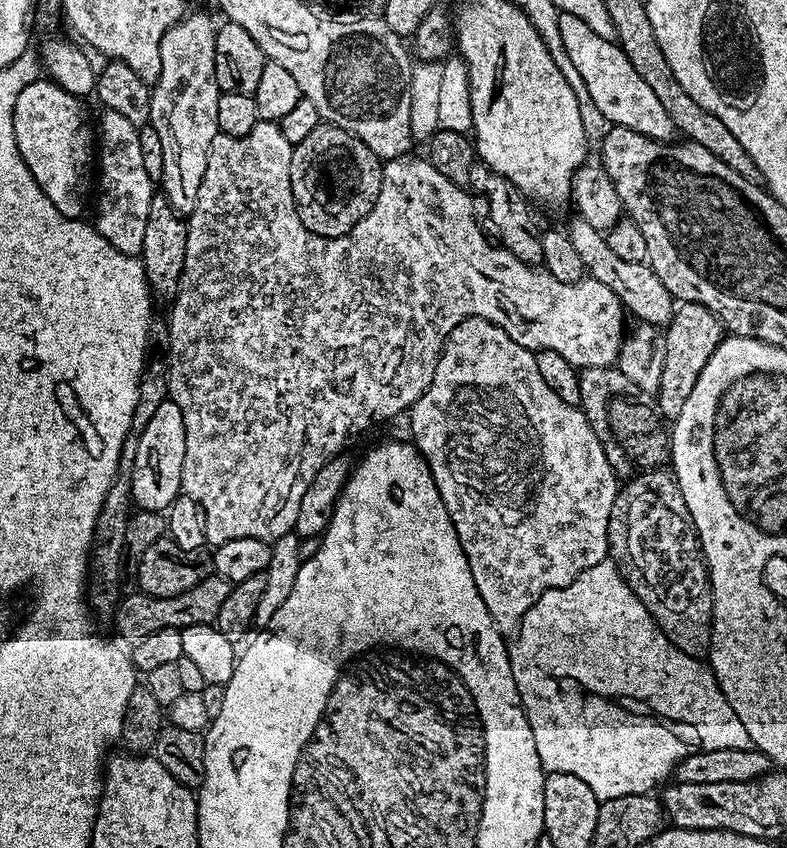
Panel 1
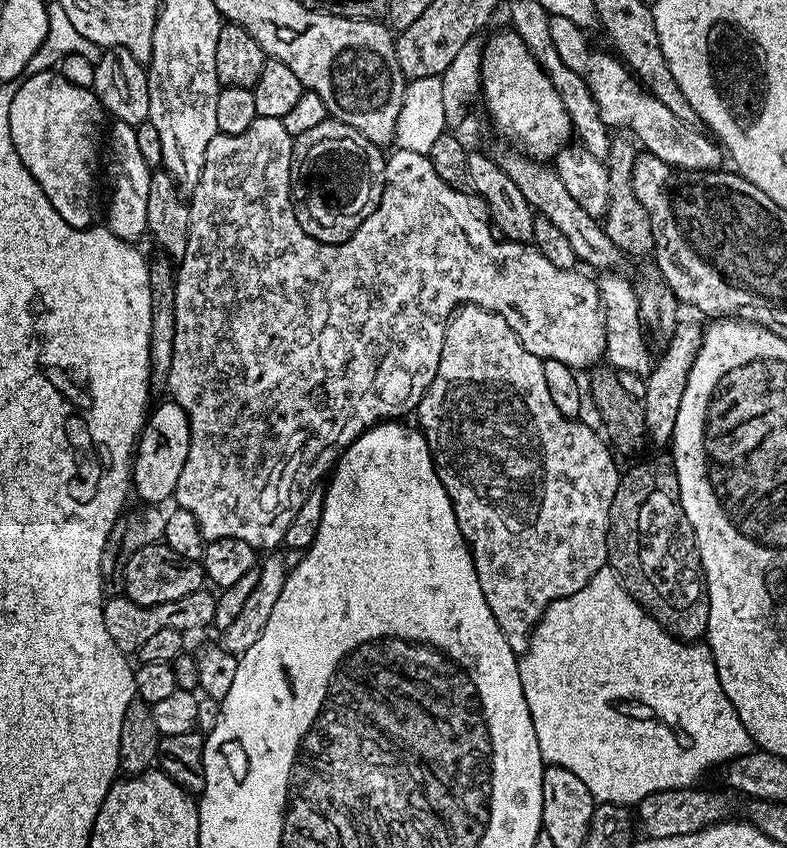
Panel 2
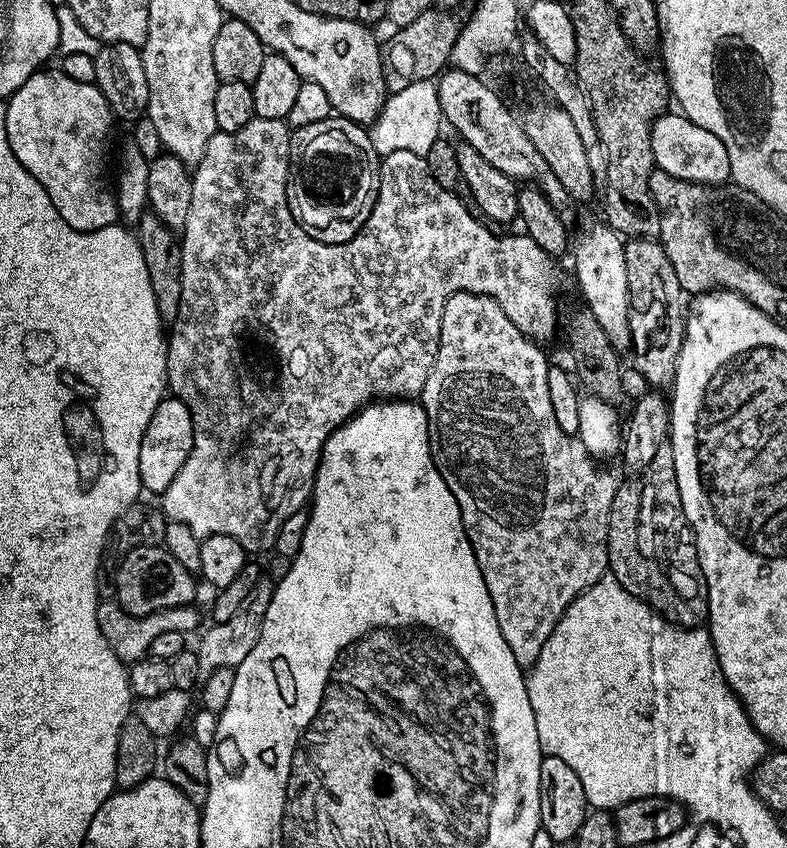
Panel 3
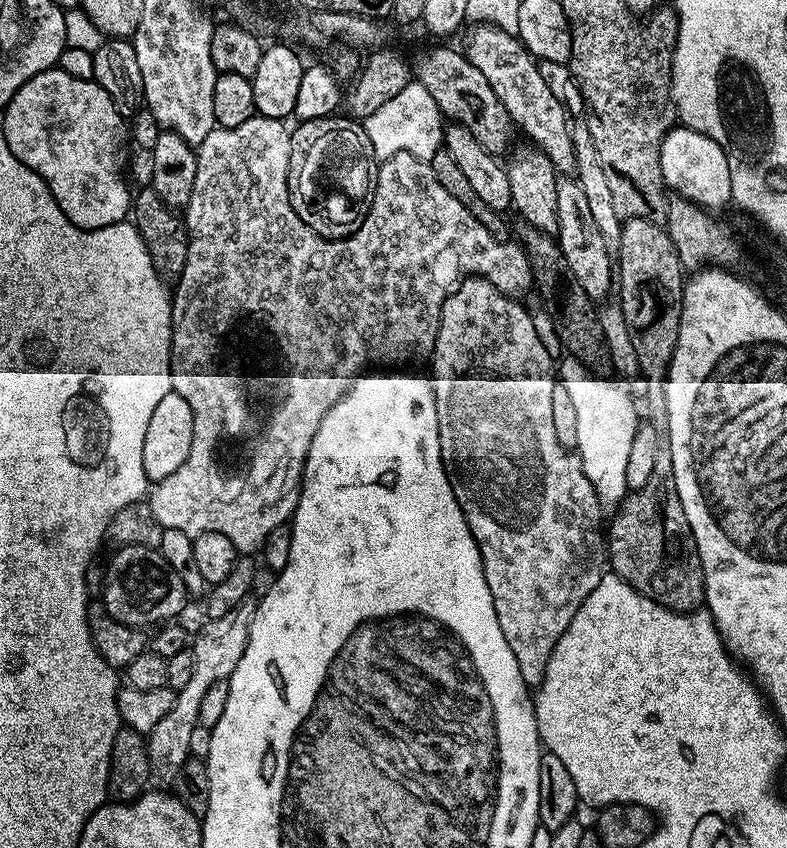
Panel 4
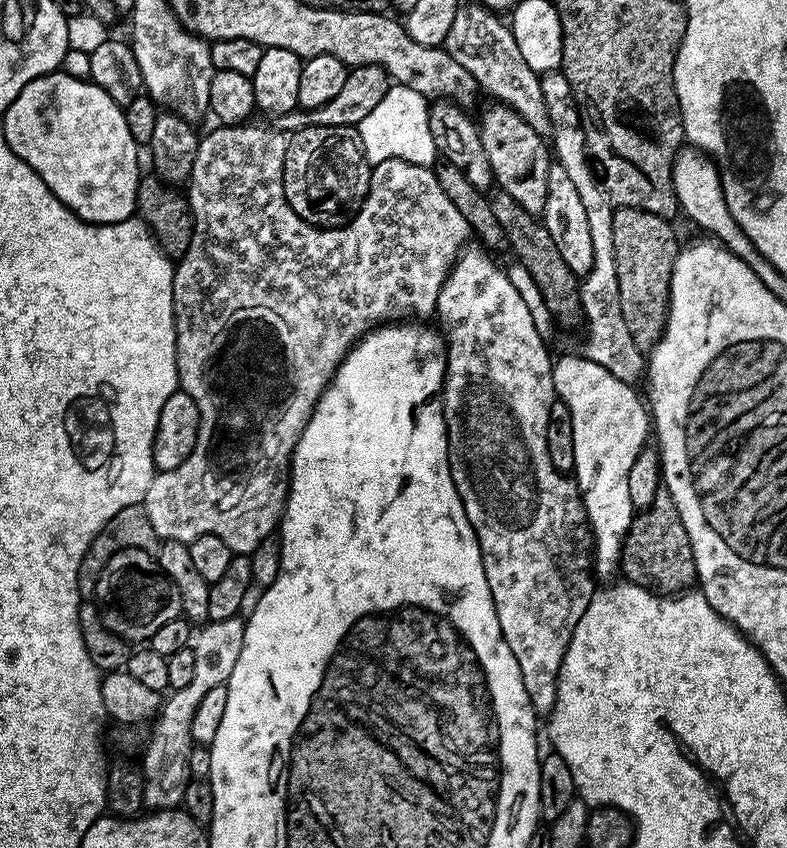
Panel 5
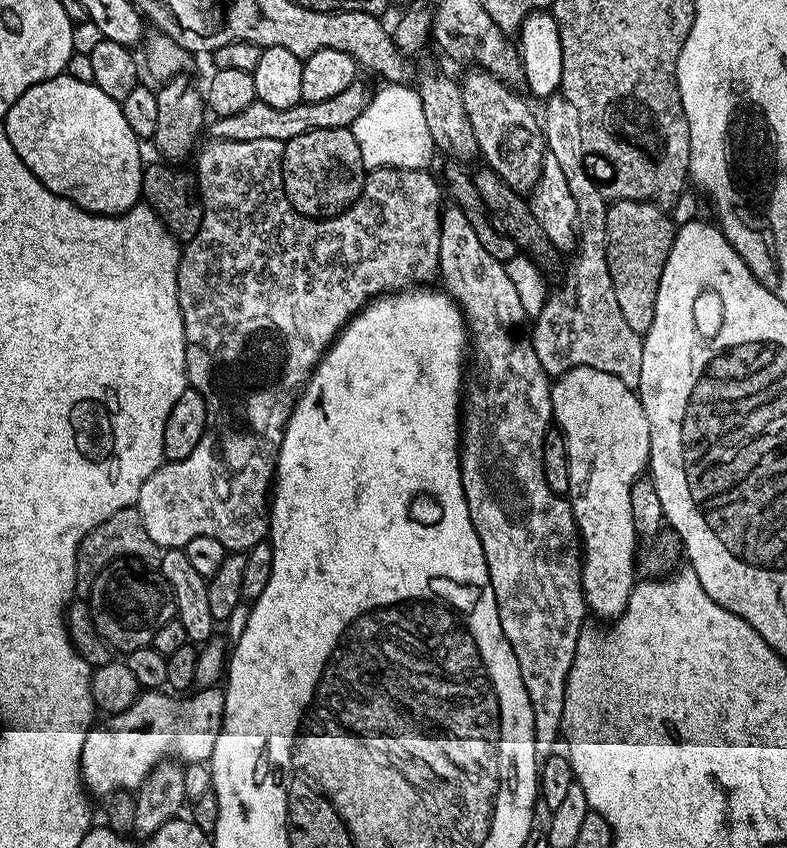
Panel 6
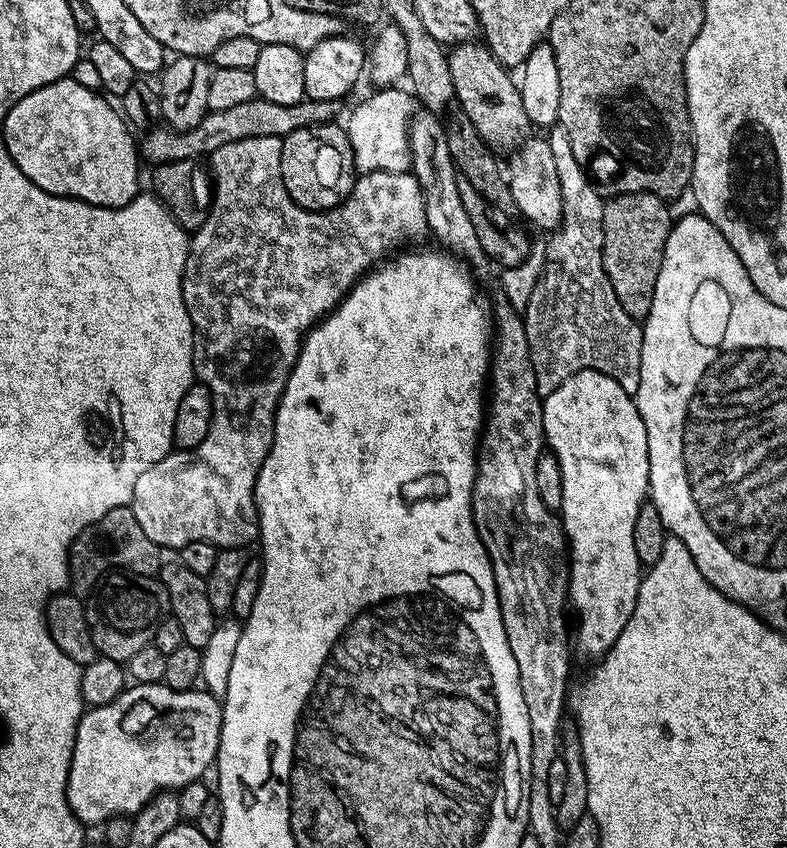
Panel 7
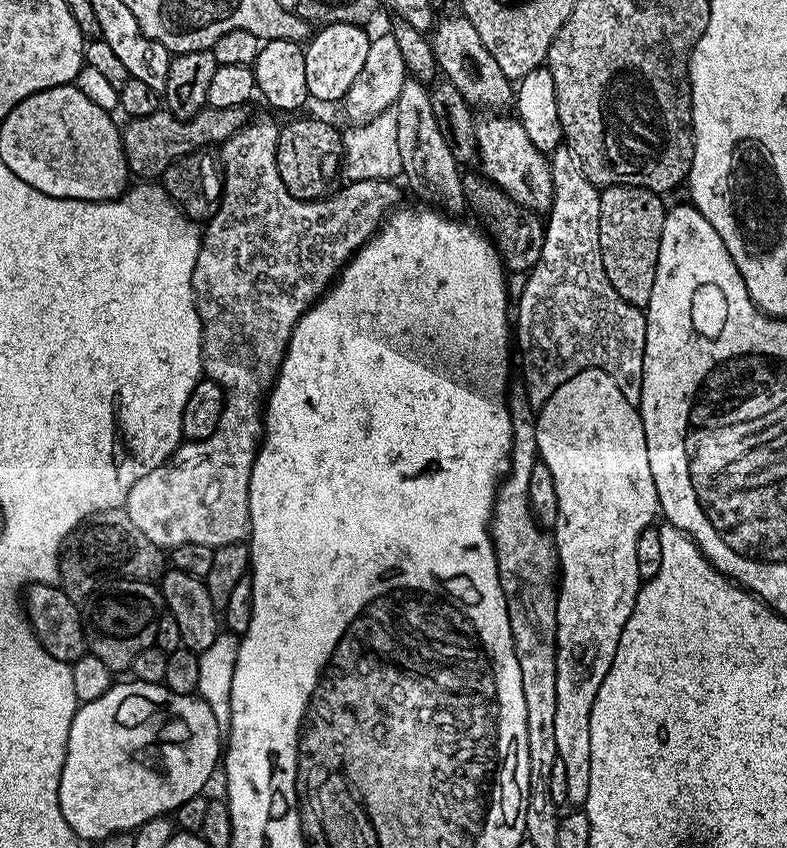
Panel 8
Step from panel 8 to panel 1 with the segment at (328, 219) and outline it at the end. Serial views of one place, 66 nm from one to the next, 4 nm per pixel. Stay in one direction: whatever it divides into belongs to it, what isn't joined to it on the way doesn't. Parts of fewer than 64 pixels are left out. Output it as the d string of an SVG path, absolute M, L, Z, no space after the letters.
M261 120L259 124L254 126L254 130L250 130L250 134L246 134L245 136L227 136L222 131L217 132L214 142L210 142L210 154L206 162L206 174L202 174L202 186L198 186L196 205L194 206L192 215L187 217L186 220L188 225L186 262L182 270L180 289L178 290L176 299L171 301L170 304L172 316L169 315L167 317L170 332L168 399L178 406L178 410L182 410L182 422L186 426L186 462L182 464L182 482L180 486L183 495L194 498L194 502L198 502L202 506L202 510L206 514L206 538L208 539L208 544L212 546L221 544L222 542L230 542L234 538L258 538L259 540L271 542L279 538L279 536L289 535L295 529L296 519L298 518L298 506L302 506L302 498L306 494L310 482L314 482L314 474L318 474L318 470L322 470L322 466L326 466L329 460L339 457L343 453L340 451L343 450L344 443L355 432L366 431L371 426L372 420L376 424L382 423L383 420L392 420L399 412L407 413L412 405L418 402L418 398L422 398L422 394L428 389L430 382L434 378L434 370L438 366L438 358L442 354L444 343L463 320L489 320L492 324L497 324L502 330L506 330L506 334L510 334L510 338L514 338L514 342L518 342L518 346L533 350L554 350L556 354L562 354L562 358L566 358L566 362L570 362L578 370L581 368L613 367L617 363L620 349L626 339L626 333L624 333L626 309L621 304L620 299L614 294L614 290L610 290L610 286L602 286L602 282L591 278L585 278L573 284L558 282L558 278L551 276L544 267L533 266L522 262L518 258L514 258L514 254L510 254L510 250L506 250L503 246L492 248L493 241L491 239L488 241L484 237L484 232L480 229L479 222L476 221L476 212L472 209L473 197L465 189L459 188L454 182L450 182L450 178L442 178L442 174L438 174L438 170L434 170L434 166L426 158L420 158L420 160L401 158L387 161L384 164L382 190L378 190L378 202L374 202L370 214L366 214L366 218L362 218L362 222L358 222L358 226L354 226L354 230L350 230L345 236L314 235L310 230L306 230L306 226L302 226L302 218L298 218L294 194L290 190L290 158L292 157L292 149L293 145L286 142L286 137L283 136L279 123L270 120Z

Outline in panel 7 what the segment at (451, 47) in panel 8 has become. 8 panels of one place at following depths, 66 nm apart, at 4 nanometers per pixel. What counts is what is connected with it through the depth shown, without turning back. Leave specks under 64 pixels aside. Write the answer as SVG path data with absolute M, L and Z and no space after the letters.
M465 42L457 44L447 53L448 66L450 68L450 78L454 82L455 103L460 103L459 111L478 130L478 134L483 138L485 144L493 150L512 150L521 147L525 140L529 139L532 130L532 123L529 115L526 114L525 107L522 106L522 98L517 81L512 77L509 69L503 64L499 64L492 51L480 42Z

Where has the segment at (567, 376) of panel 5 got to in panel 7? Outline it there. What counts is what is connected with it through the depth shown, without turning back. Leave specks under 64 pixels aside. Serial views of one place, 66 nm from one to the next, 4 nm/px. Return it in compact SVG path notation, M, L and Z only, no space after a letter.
M582 370L570 378L566 378L566 382L562 382L558 386L558 390L554 390L549 396L543 397L542 403L544 406L544 413L542 414L544 439L547 447L558 458L558 466L562 470L562 506L558 509L558 515L561 524L564 525L564 534L568 538L570 553L568 598L571 611L574 613L574 648L579 655L581 652L582 655L589 656L592 662L596 662L612 649L614 642L618 642L622 630L626 630L626 622L630 622L630 614L634 614L634 606L640 589L642 565L638 554L634 554L634 522L638 522L641 507L650 496L648 491L650 462L648 461L646 426L642 422L642 414L638 414L638 406L634 397L626 394L626 390L622 390L622 386L618 386L618 382L614 382L614 378L594 370Z

